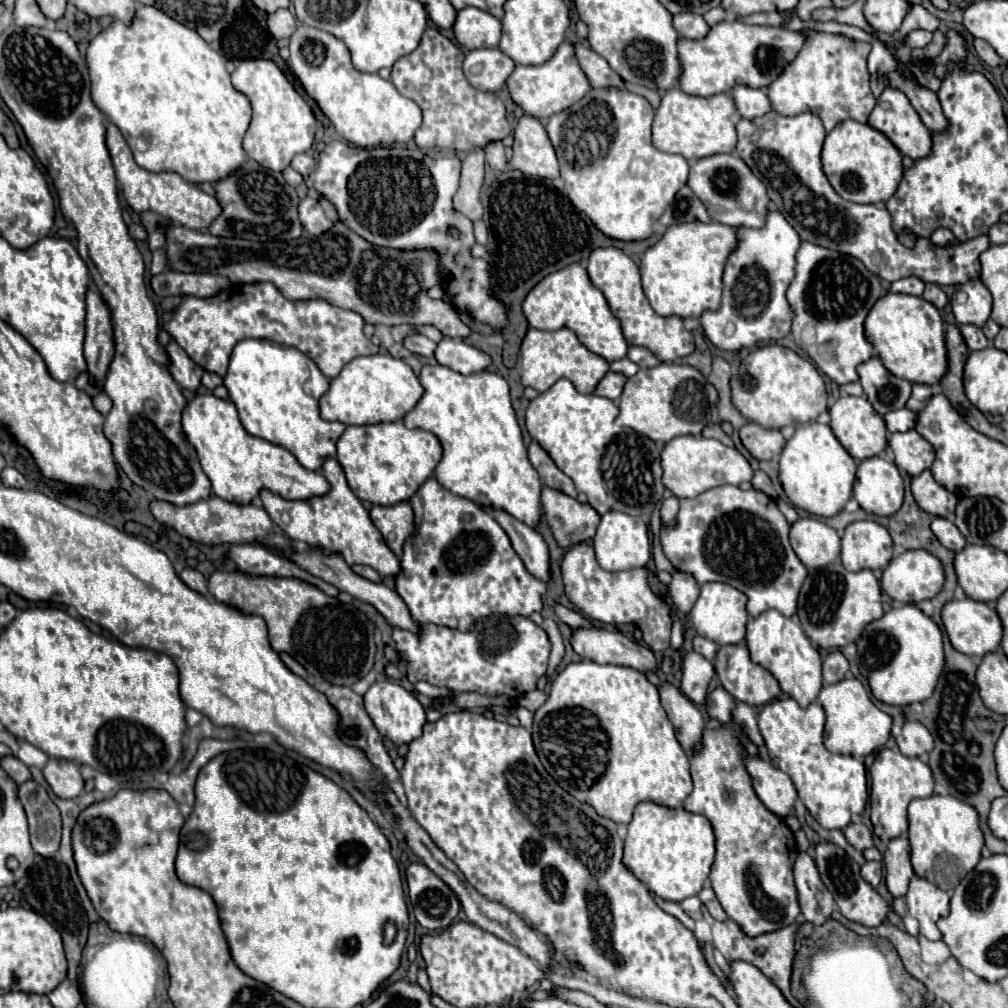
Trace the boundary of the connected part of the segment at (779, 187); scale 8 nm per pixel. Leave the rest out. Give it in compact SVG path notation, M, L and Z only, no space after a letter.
M770 111L758 119L740 119L736 125L738 145L736 151L752 173L766 185L768 197L774 207L796 229L802 241L848 253L862 261L868 271L886 281L904 277L918 277L924 283L936 285L964 285L980 277L978 255L988 249L986 235L976 239L958 241L950 245L932 245L926 237L916 237L912 247L900 243L892 225L892 215L884 205L860 205L842 199L822 171L822 145L826 139L824 125L814 113L800 113L794 117Z

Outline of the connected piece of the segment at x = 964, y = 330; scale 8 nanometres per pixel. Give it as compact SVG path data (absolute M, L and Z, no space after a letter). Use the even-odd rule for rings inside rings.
M962 325L960 333L966 339L966 345L970 347L970 351L980 351L980 349L988 347L988 339L986 339L986 335L984 335L984 331L980 327L976 327L976 325Z

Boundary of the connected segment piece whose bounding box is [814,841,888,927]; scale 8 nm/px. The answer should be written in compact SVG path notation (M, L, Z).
M820 841L814 847L814 863L818 867L822 883L828 887L836 905L840 907L840 913L848 921L854 921L854 923L860 923L860 925L866 925L866 927L876 927L876 925L886 921L888 903L862 879L860 865L842 847L828 843L828 841Z

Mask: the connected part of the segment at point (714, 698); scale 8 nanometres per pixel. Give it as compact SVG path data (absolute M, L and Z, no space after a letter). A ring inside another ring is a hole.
M716 687L716 689L714 689L712 693L708 693L708 697L706 697L706 713L708 713L712 719L720 721L722 725L726 725L726 723L728 723L728 717L732 717L734 705L736 705L734 697L732 697L728 691L720 689L720 687Z

